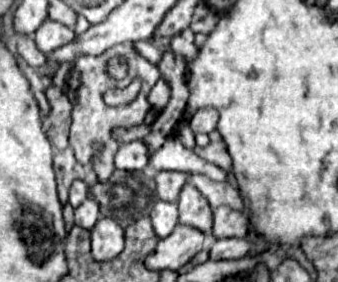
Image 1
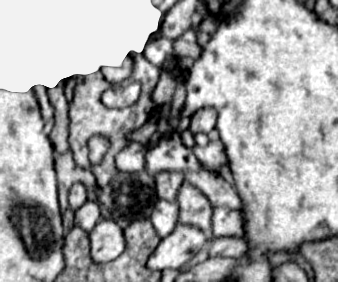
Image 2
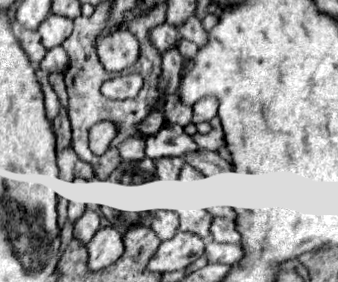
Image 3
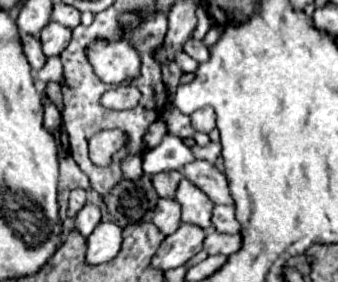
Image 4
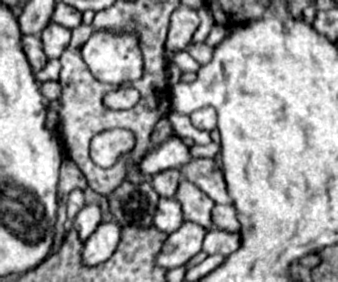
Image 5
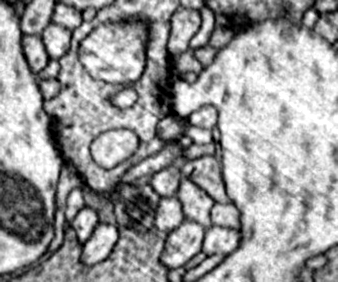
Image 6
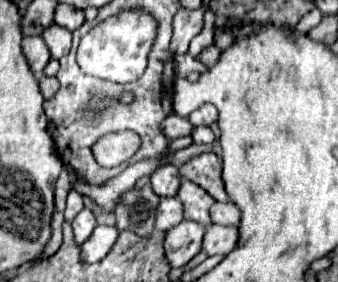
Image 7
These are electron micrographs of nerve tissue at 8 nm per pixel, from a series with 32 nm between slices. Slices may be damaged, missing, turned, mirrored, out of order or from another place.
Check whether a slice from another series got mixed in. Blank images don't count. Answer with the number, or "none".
none

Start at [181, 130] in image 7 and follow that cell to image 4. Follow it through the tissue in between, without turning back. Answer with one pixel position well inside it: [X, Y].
[156, 134]

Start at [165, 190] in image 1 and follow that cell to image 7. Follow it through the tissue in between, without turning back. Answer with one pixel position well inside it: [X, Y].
[165, 182]

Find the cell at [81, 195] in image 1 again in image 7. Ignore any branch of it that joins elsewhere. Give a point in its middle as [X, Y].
[75, 205]

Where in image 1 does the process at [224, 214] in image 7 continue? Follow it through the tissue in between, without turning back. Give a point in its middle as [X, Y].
[228, 222]

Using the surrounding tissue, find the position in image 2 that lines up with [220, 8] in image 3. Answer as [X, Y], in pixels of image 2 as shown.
[218, 23]

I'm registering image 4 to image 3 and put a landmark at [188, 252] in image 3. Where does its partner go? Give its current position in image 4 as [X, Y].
[189, 246]

